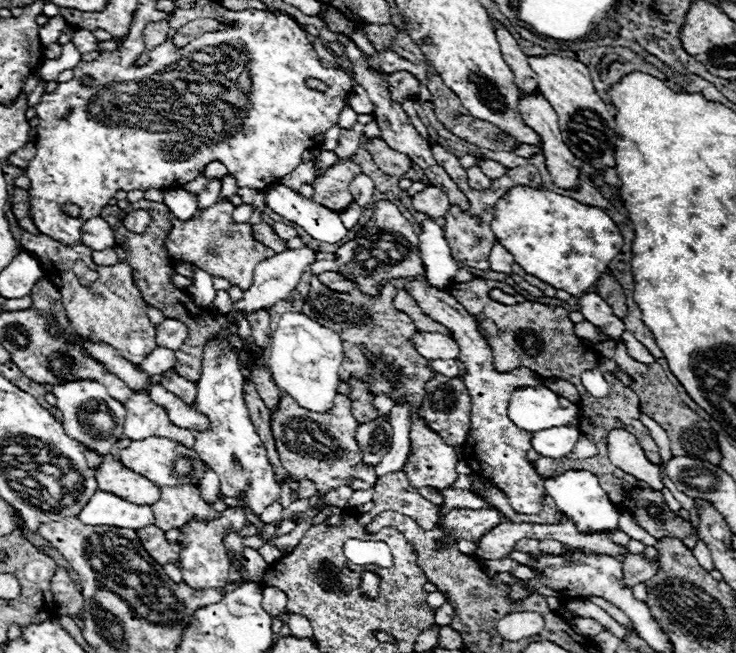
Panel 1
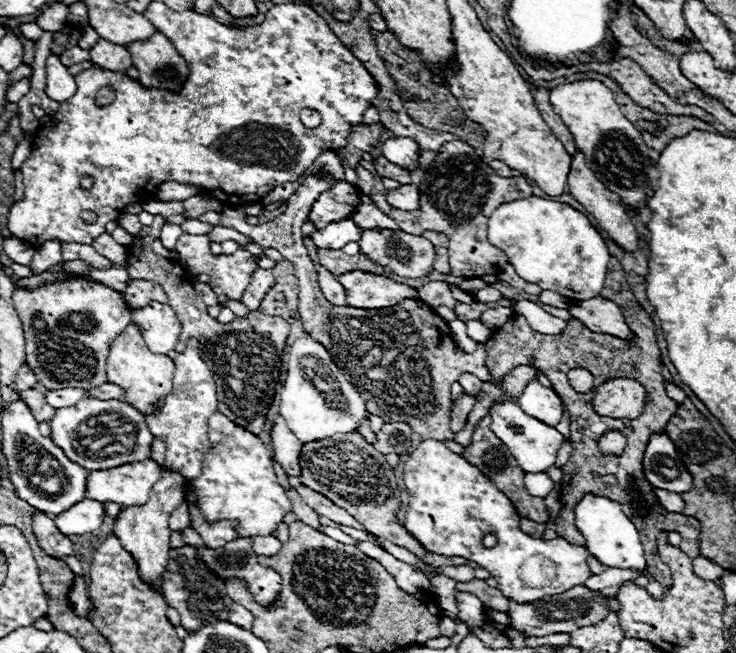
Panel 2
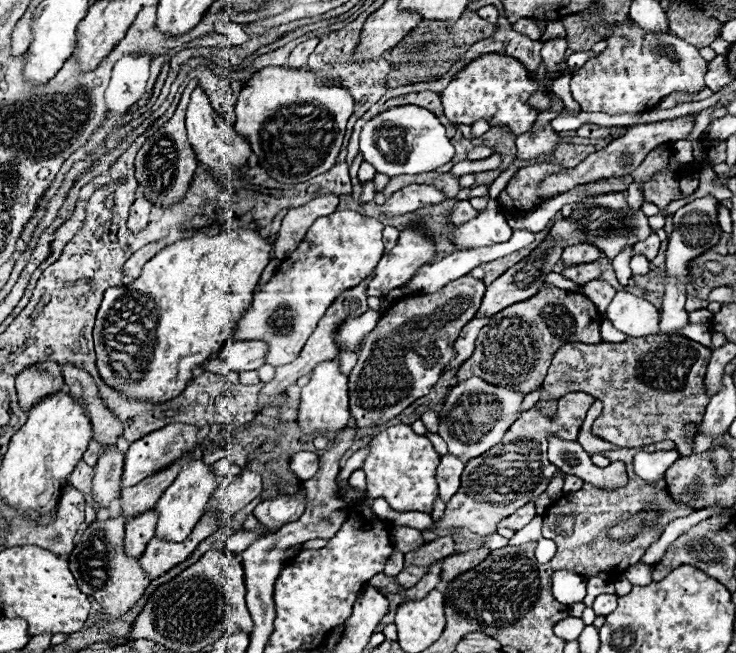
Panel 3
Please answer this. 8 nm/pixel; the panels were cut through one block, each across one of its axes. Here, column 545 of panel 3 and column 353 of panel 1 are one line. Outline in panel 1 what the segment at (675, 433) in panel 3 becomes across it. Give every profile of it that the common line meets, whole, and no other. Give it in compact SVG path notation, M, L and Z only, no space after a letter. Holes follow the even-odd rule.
M350 380L350 400L352 400L352 414L354 418L364 424L366 420L376 420L376 410L372 406L374 396L370 396L368 388L360 380Z

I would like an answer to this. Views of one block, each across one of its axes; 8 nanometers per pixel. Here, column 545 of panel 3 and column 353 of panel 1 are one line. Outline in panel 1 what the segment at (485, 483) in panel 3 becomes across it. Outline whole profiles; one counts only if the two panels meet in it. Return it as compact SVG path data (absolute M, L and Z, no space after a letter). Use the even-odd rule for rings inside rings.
M282 394L280 410L272 414L272 434L282 466L292 480L312 480L320 494L340 486L350 486L352 490L374 488L378 474L374 472L374 466L362 464L362 450L354 440L358 426L360 422L350 412L350 398L344 394L336 396L334 408L326 414L304 410L290 396Z

